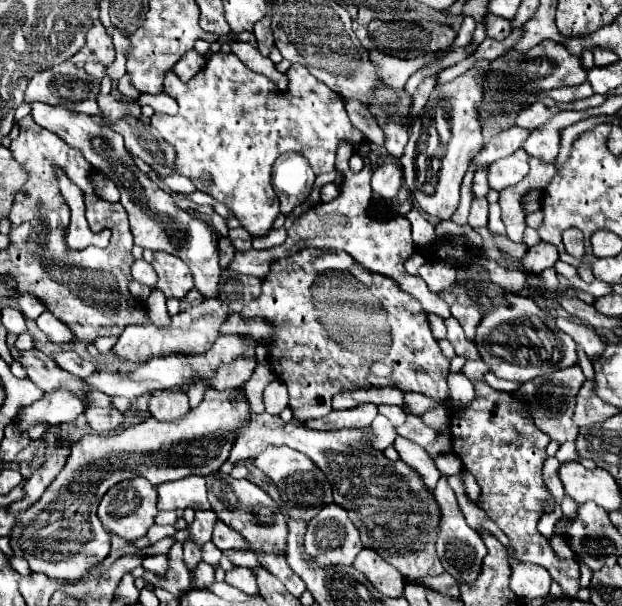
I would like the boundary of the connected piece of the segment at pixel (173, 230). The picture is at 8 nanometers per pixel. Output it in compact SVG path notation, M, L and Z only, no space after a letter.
M34 102L31 104L30 114L41 127L60 135L70 147L80 149L84 159L92 163L94 169L102 171L116 183L120 191L120 203L126 209L130 219L134 245L140 245L142 249L150 249L150 251L166 251L180 257L190 267L196 281L196 289L204 297L218 295L220 265L218 265L218 239L214 229L206 221L190 215L188 211L178 209L172 203L172 197L134 165L134 159L128 155L120 135L116 133L112 135L108 127L96 123L90 115L70 111L62 105L52 107L52 105Z

